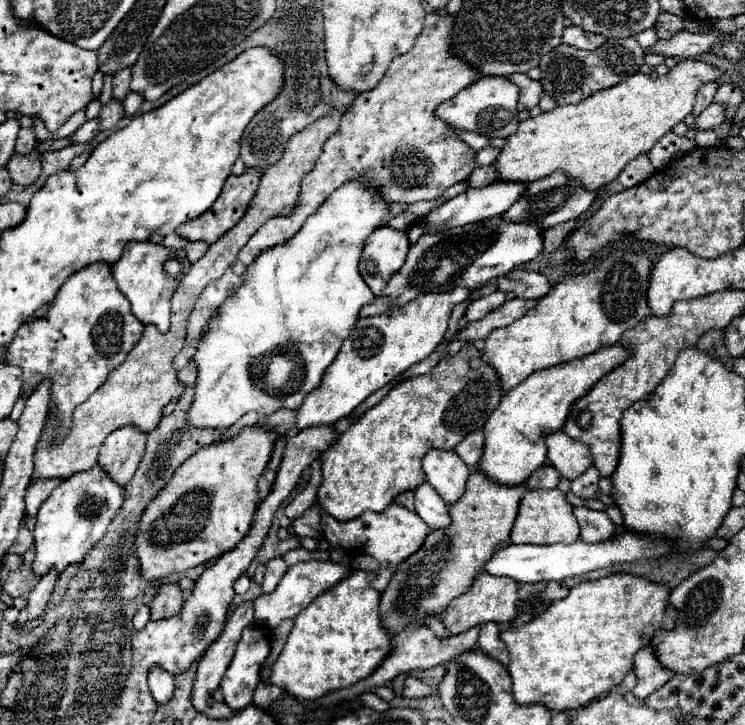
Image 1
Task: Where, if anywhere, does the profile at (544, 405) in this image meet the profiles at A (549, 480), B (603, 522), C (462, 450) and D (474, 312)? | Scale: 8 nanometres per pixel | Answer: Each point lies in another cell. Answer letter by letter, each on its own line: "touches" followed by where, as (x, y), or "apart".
A: touches (532, 473)
B: apart
C: touches (482, 449)
D: apart

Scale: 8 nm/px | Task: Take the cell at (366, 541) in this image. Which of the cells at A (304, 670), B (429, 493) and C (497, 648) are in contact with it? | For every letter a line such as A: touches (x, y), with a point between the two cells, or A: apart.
A: touches (373, 586)
B: touches (422, 519)
C: apart

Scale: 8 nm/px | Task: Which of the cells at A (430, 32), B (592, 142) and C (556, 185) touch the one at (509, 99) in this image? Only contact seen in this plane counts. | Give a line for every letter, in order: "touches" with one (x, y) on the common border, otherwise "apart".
A: touches (448, 99)
B: touches (512, 133)
C: apart

